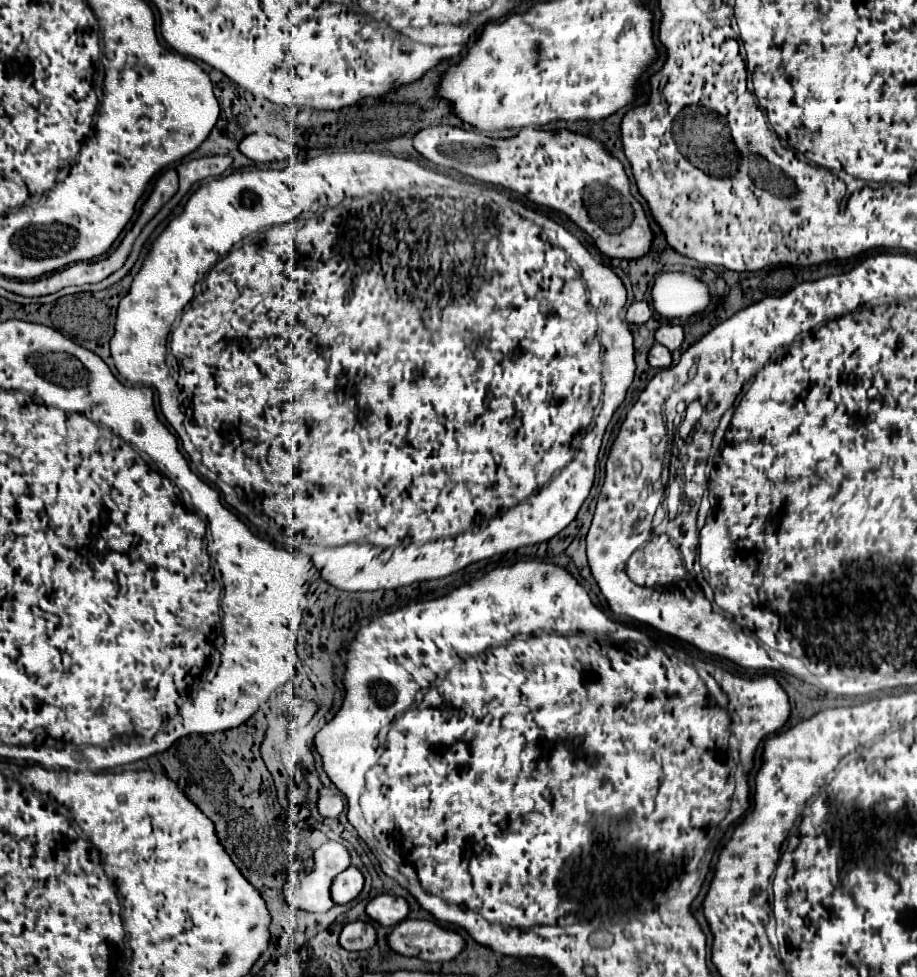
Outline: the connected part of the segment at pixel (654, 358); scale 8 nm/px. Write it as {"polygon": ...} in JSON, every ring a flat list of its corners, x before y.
{"polygon":[[654,344,650,354,648,354,648,362,652,368,668,368,672,364,672,356,670,356,670,350,660,346,660,344]]}

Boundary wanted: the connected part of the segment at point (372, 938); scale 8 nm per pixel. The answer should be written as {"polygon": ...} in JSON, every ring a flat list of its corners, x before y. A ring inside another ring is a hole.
{"polygon":[[348,922,340,934,340,944,346,950,368,950,376,944,376,930,370,922]]}

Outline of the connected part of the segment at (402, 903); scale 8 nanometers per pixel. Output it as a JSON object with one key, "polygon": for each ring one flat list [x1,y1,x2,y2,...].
{"polygon":[[380,894,372,898,366,906,366,914,370,914,372,920,380,922,382,926,396,926,400,924,410,912,410,906,404,898,392,896,392,894]]}

